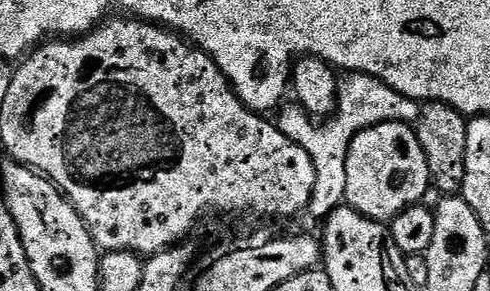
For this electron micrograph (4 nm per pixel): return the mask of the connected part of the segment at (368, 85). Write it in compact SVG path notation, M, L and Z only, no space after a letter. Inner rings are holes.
M349 74L341 82L340 97L336 114L327 121L314 121L303 107L285 106L279 112L278 126L290 141L302 145L310 153L316 169L316 185L312 194L312 201L307 209L309 216L313 215L317 221L323 221L345 202L346 193L346 161L350 153L350 145L358 133L383 123L411 123L419 124L422 107L417 100L398 93L390 85L372 75Z

